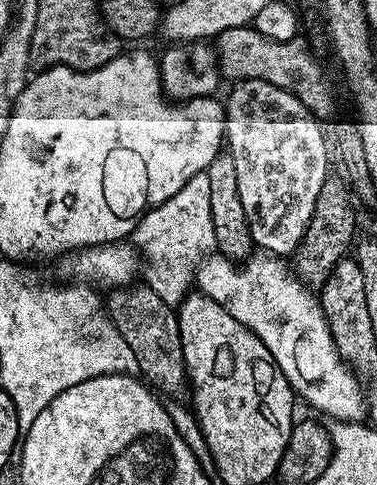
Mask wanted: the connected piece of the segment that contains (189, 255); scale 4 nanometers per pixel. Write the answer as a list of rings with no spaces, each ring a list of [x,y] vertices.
[[[206,172],[193,175],[181,191],[165,199],[165,203],[148,209],[129,241],[146,262],[143,269],[144,275],[147,275],[145,284],[157,291],[167,305],[178,306],[192,288],[193,267],[215,249],[215,228],[213,214],[209,212],[209,179]]]

